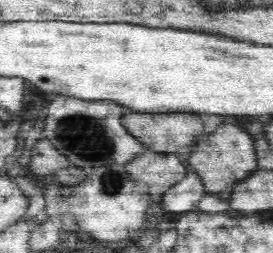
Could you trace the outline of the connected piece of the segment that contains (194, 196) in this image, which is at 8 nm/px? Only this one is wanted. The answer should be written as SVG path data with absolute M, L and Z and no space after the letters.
M187 160L181 161L187 169L185 179L167 189L159 199L162 211L168 214L185 213L197 210L196 206L205 195L201 179L191 171Z

